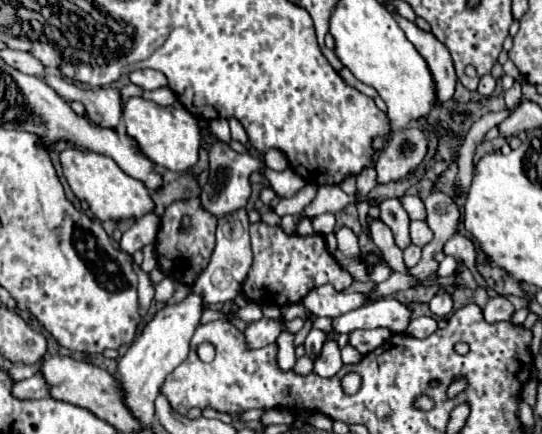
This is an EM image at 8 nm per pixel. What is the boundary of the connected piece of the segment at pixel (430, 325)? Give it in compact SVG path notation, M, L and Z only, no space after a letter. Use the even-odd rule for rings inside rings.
M421 316L421 318L413 318L411 320L411 324L407 328L407 334L415 336L415 338L427 338L435 330L437 330L437 320L429 318L429 316Z

